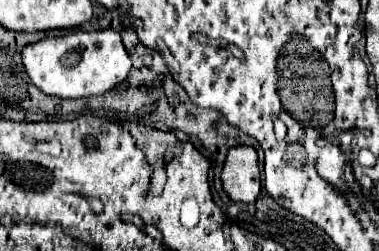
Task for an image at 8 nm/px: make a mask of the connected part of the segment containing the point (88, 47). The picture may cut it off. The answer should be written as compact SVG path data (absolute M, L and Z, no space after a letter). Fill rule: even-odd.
M114 30L72 32L58 38L44 38L22 48L22 62L28 78L38 90L66 100L110 92L132 68L132 60L122 44L122 38Z

